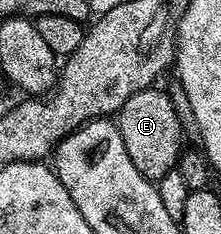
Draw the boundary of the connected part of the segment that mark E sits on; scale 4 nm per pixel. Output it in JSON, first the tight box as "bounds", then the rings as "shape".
{"bounds":[117,86,185,181],"shape":[[[149,86],[144,91],[133,93],[133,97],[129,97],[129,101],[125,101],[125,105],[117,112],[121,141],[125,141],[125,149],[133,165],[137,165],[137,173],[152,181],[176,170],[179,156],[185,147],[185,134],[172,101],[166,90],[155,90],[154,86]]]}

